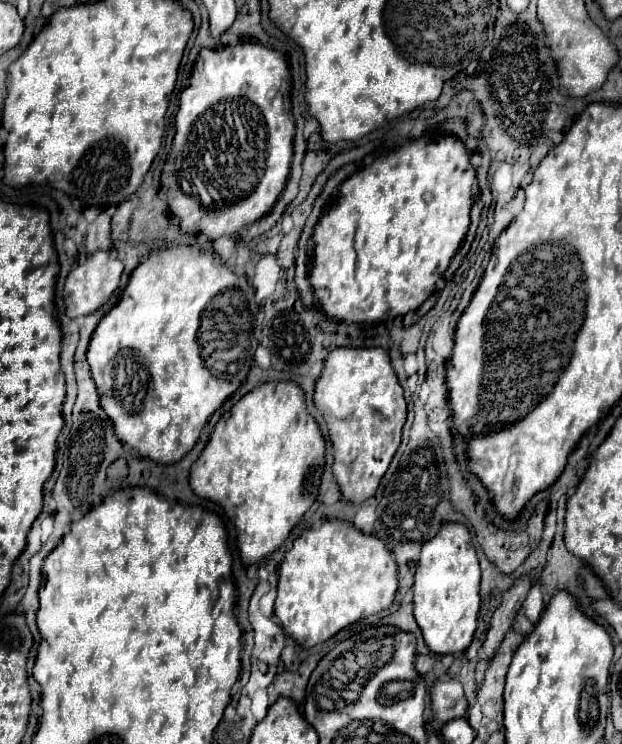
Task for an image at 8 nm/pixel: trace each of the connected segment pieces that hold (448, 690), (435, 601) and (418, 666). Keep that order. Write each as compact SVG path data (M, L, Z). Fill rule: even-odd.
M457 680L437 682L431 688L431 708L435 720L441 724L463 718L467 714L467 698L463 694L463 686Z
M463 524L443 526L427 546L421 550L415 586L413 586L413 604L415 620L423 632L425 644L435 654L461 654L469 648L477 618L479 618L479 560L473 548L473 540Z
M417 656L415 658L415 670L423 676L423 674L427 674L429 670L433 670L433 666L435 666L435 660L431 658L431 656Z

